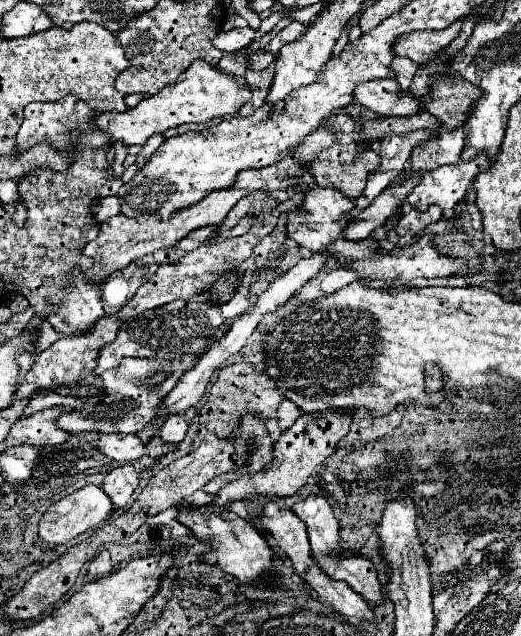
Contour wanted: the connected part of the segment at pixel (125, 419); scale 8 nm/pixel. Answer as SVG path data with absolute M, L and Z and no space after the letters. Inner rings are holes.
M185 355L181 361L175 363L167 363L167 361L147 361L147 359L123 359L121 367L109 369L103 375L87 375L85 381L81 383L93 383L93 381L103 381L103 395L97 397L61 397L57 393L45 393L39 391L29 407L23 411L23 415L33 415L37 411L43 411L47 407L65 407L67 411L59 417L57 427L61 425L63 431L71 431L71 433L83 433L83 431L93 431L93 433L101 433L101 431L121 431L121 433L139 433L149 419L153 417L153 411L157 409L157 403L161 403L161 399L177 385L177 379L189 371L195 363L193 355ZM159 369L171 369L171 375L167 375L167 379L161 385L155 387L147 387L147 379Z

